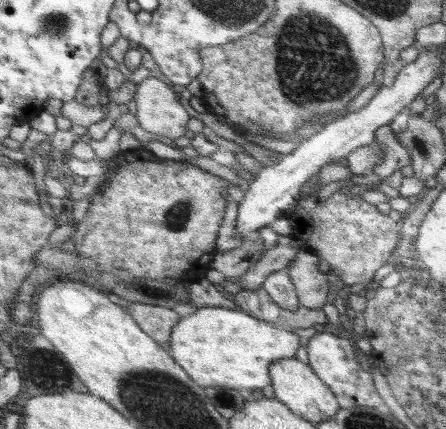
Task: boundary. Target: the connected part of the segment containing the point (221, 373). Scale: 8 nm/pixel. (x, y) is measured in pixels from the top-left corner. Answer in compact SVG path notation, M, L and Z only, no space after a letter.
M215 306L189 311L183 316L173 326L166 348L197 385L262 390L271 385L273 363L295 358L299 337L243 310Z

